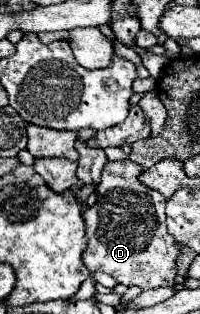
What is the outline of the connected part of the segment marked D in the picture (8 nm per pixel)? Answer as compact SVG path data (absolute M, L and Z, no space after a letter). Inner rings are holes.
M130 159L108 161L102 169L100 183L96 187L98 199L82 213L88 235L82 261L92 273L102 271L126 287L138 285L144 291L174 287L174 261L180 253L180 245L170 239L166 231L166 199L160 193L146 189L146 185L138 181L140 173L142 167Z

